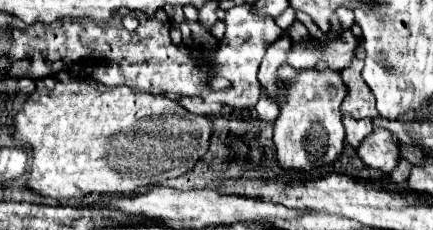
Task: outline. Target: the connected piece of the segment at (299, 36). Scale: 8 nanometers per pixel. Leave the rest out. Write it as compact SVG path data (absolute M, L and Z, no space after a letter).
M294 21L284 33L288 33L294 43L300 43L302 39L308 39L308 29L300 21Z

